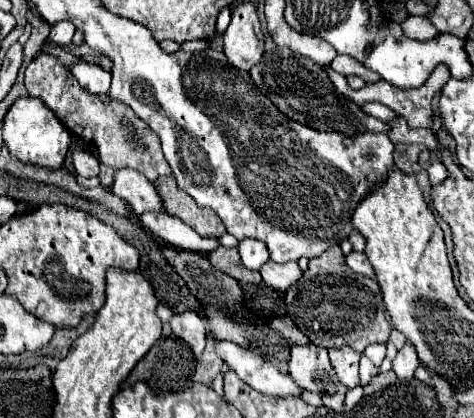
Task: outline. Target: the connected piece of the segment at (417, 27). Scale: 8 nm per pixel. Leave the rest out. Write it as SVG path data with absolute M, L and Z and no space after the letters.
M408 16L408 20L404 24L400 24L402 30L406 32L406 36L416 38L416 40L430 40L438 34L438 30L434 28L434 24L428 18L418 18L418 16Z

